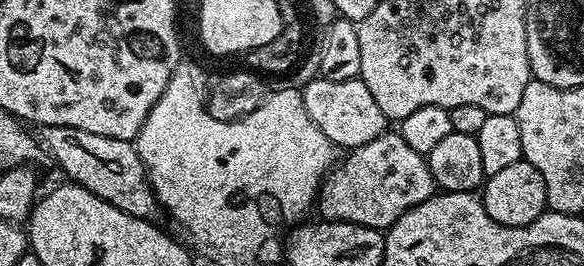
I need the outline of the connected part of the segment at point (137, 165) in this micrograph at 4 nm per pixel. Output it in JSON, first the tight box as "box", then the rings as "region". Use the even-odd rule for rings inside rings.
{"box":[34,125,158,219],"region":[[[42,125],[35,130],[34,136],[40,142],[41,149],[49,158],[56,160],[56,165],[65,173],[69,182],[80,185],[86,191],[98,195],[106,203],[118,207],[135,217],[145,219],[155,218],[158,202],[156,192],[148,182],[148,173],[144,169],[142,159],[138,155],[135,144],[132,141],[114,139],[106,135],[94,135],[94,131],[78,131],[78,127],[54,127],[53,125]]]}

